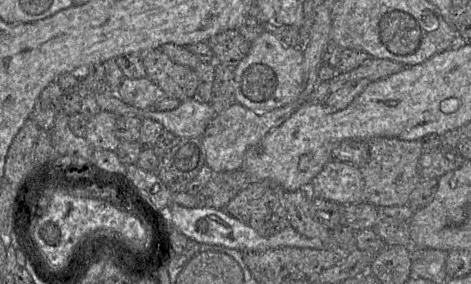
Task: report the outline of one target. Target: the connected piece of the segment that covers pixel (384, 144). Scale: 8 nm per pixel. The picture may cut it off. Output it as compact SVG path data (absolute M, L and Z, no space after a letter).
M379 137L367 143L369 160L360 168L364 179L364 202L378 208L407 205L410 195L421 181L418 173L418 162L423 153L421 140Z

